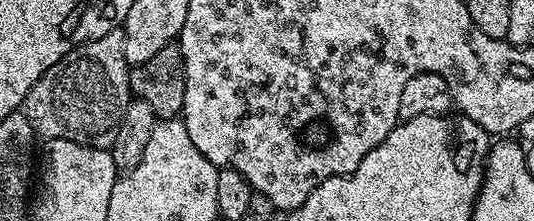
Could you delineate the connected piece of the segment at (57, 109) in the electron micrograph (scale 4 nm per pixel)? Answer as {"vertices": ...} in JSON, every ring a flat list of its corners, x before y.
{"vertices":[[115,29,87,43,72,48,56,65,52,65,36,81,28,93,24,113,35,136,47,139,67,139,87,143,90,147,114,146,122,114,132,98,130,69,124,57,124,30]]}

